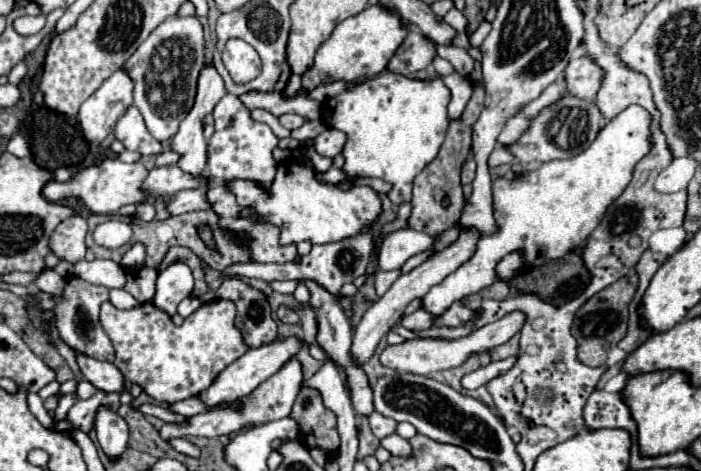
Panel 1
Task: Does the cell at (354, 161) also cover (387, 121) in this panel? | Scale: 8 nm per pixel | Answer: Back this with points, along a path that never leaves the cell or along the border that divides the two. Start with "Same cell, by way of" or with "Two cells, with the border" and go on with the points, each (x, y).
Same cell, by way of (364, 144)

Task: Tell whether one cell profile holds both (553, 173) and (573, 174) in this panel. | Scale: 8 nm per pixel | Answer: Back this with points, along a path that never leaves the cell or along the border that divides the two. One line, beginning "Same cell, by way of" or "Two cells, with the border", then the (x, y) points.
Same cell, by way of (559, 169)

